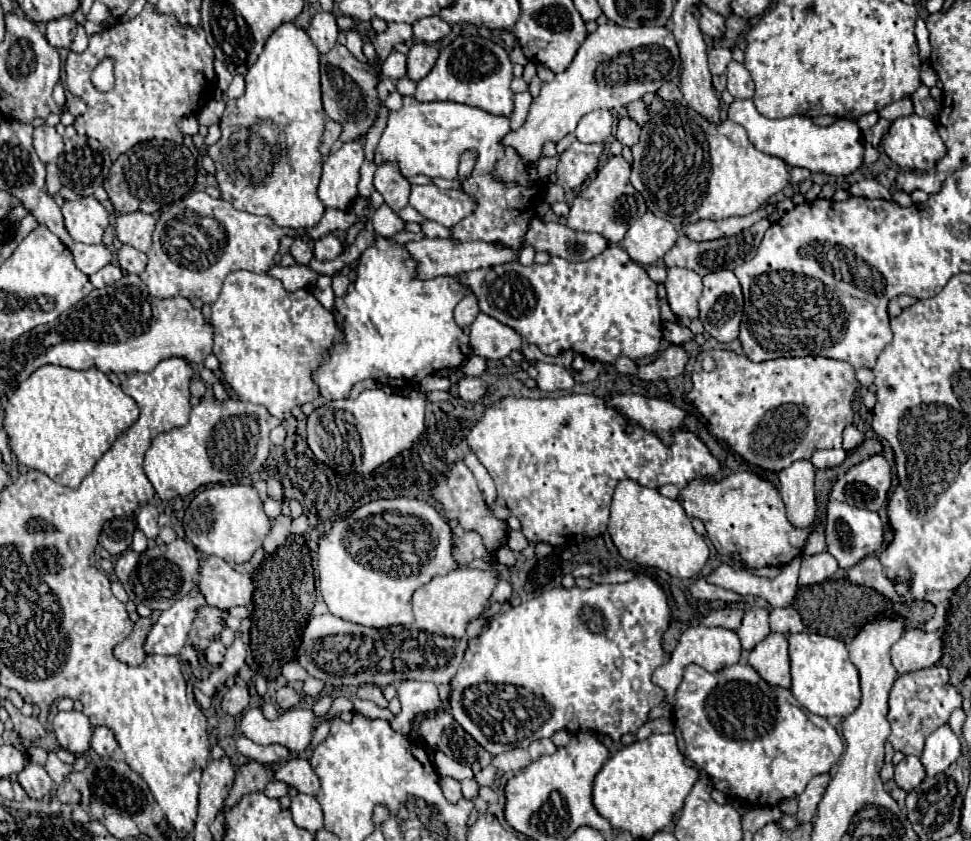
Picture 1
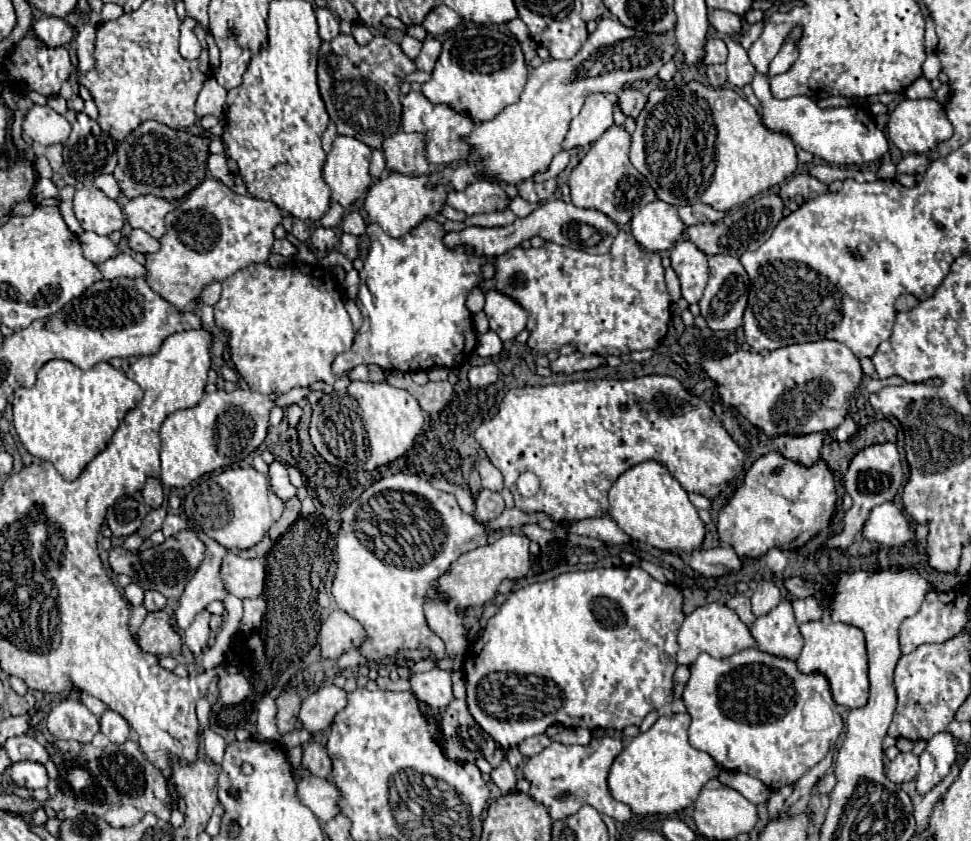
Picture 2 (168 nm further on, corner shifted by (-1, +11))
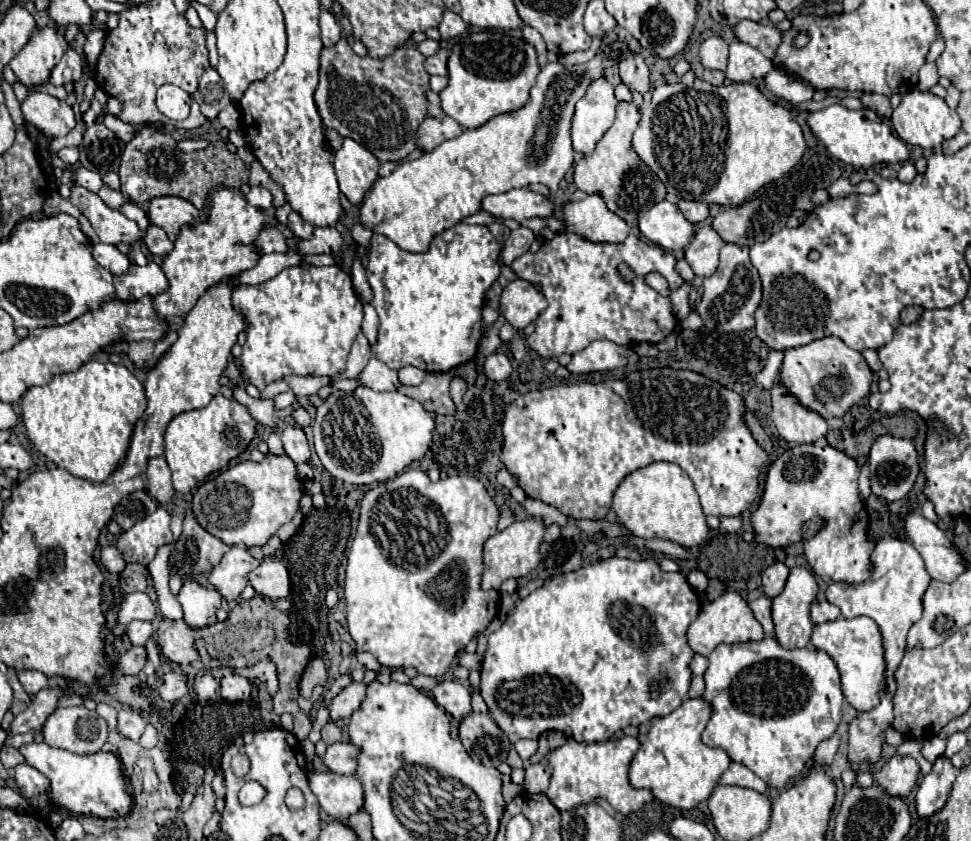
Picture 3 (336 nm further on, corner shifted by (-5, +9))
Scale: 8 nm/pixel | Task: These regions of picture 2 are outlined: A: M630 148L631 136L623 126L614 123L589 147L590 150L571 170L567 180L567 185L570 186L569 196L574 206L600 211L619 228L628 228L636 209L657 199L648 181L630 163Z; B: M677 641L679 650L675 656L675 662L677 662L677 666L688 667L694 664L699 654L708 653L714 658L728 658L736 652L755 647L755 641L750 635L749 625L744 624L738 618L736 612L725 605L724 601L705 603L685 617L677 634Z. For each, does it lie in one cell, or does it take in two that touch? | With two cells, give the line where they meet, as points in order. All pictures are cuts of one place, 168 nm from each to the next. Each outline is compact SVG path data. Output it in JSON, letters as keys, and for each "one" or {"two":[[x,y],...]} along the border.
{"A":"one","B":"one"}

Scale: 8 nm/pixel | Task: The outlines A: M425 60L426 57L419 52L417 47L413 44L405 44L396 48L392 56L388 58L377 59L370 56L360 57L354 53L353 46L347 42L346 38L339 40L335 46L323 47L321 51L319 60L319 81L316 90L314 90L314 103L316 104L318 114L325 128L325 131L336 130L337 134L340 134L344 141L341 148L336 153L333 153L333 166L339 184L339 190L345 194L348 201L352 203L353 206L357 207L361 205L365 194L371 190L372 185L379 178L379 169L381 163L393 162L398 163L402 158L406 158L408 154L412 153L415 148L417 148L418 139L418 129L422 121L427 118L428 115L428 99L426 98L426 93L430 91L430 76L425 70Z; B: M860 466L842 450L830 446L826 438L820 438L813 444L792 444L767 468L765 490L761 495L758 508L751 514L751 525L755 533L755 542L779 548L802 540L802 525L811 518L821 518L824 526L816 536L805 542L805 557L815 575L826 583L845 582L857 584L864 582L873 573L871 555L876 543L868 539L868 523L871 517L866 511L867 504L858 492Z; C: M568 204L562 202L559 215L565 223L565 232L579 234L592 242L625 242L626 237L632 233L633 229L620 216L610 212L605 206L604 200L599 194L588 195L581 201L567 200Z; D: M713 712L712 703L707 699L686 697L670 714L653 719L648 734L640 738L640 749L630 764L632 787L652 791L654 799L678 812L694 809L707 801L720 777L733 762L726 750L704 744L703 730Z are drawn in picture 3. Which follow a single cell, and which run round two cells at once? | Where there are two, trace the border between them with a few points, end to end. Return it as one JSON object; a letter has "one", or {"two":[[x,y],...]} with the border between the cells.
{"A":{"two":[[344,138],[351,137],[363,145],[380,163]]},"B":"one","C":"one","D":"one"}

